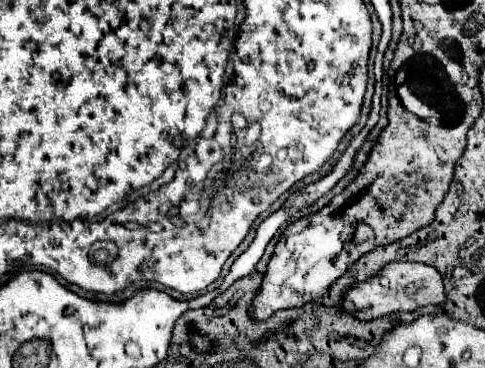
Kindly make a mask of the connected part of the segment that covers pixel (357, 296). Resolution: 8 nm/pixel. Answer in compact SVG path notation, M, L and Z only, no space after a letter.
M389 262L377 276L351 288L343 300L343 308L351 310L351 314L361 320L375 320L391 312L413 312L423 306L439 306L445 300L447 294L443 288L443 278L439 272L435 272L433 266L419 262Z

